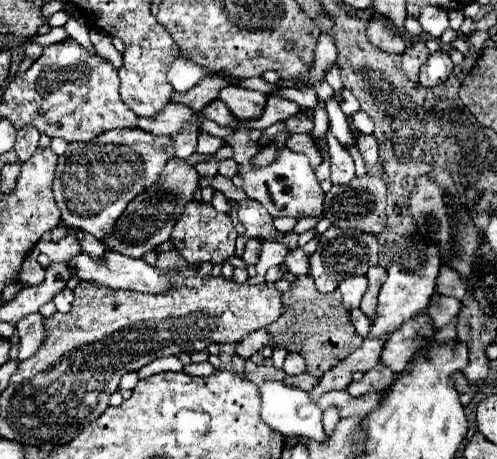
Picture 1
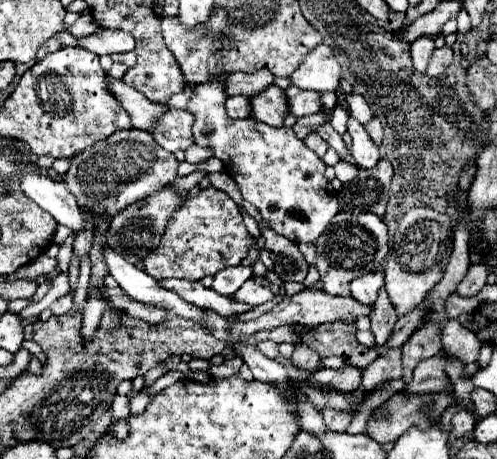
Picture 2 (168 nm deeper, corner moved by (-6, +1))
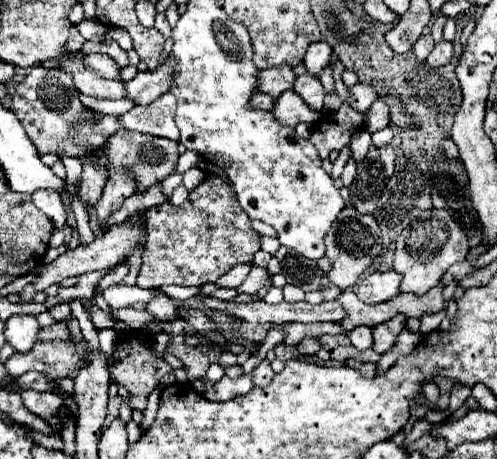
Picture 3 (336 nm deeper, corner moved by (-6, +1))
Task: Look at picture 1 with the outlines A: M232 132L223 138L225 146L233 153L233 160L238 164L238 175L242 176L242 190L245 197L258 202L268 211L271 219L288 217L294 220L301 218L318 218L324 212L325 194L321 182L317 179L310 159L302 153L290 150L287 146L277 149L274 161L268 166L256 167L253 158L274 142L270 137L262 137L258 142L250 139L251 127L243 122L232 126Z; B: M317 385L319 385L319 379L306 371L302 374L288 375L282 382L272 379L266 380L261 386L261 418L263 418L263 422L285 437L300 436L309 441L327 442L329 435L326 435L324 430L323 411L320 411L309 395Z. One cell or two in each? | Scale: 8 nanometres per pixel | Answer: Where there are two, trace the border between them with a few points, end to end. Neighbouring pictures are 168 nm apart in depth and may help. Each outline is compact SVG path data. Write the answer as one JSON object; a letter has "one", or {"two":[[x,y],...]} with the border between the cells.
{"A":"one","B":{"two":[[284,382],[299,387],[308,393]]}}

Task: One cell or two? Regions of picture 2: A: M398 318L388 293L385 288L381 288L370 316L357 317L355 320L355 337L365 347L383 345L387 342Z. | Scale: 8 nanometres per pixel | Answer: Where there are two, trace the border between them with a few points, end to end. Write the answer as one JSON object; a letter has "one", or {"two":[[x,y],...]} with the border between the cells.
{"A":{"two":[[369,316],[371,332],[375,343]]}}

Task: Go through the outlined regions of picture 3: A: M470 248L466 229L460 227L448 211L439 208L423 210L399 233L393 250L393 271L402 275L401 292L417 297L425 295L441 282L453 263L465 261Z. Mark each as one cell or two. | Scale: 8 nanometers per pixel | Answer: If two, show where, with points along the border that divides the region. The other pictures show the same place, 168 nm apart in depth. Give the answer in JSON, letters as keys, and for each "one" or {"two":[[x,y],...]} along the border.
{"A":"one"}

